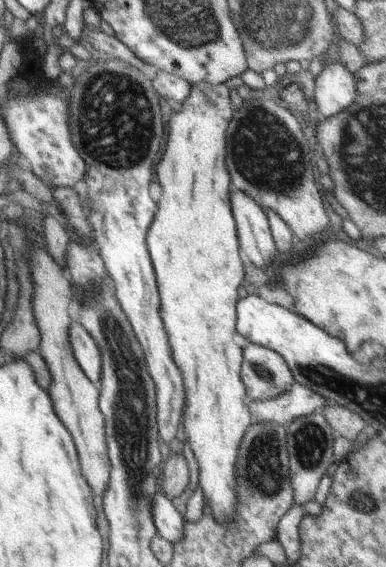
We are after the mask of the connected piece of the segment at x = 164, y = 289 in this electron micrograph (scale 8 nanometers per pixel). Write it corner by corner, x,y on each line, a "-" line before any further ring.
192,85
190,88
188,97
181,103
181,110
179,112
173,112
168,121
168,141
167,148
165,149
163,160
159,162
158,169
156,170
156,178
159,193
159,212
155,217
155,222
151,225
150,232
148,234
148,246
151,253
151,258
154,262
155,272
158,278
158,287
162,296
162,317
166,324
166,329
170,334
170,343
174,350
175,366
178,369
183,370
183,378
187,378
187,404
183,409
183,430
182,440
187,440
194,458
198,466
198,485
201,487
203,493
203,502
208,504
210,513
214,519
220,521
231,521
235,512
236,505
235,487
237,486
237,477
235,474
235,459
237,458
237,451
241,437
245,436
245,430
247,426
251,424
251,418
249,418
249,412
247,412
247,406
243,402
245,398
245,391
243,390
242,380
239,380
239,364
241,362
241,348
233,342
233,332
237,326
235,324
235,302
237,302
237,286
241,284
243,280
243,266
241,266
241,260
239,260
239,252
237,252
237,239
235,238
235,227
233,219
231,218
232,210
229,210
229,199
227,196
227,190
229,190
229,174
225,170
224,154
225,154
225,140
223,140
223,132
227,128
227,122
215,112
215,108
209,104
209,100
205,98
205,94
195,88

